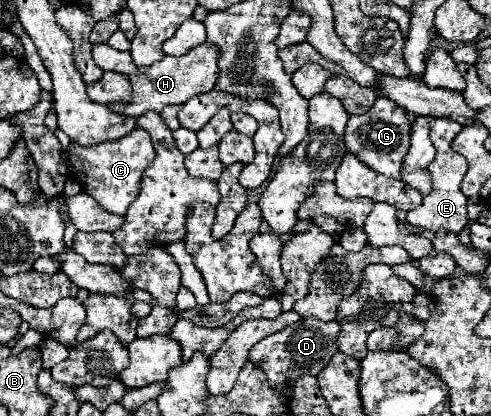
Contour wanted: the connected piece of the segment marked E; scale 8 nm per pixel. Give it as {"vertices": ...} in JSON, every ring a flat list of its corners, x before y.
{"vertices":[[439,117,431,119,431,141,433,141,437,155,427,169,433,175,433,191,427,197,423,197,423,203,417,209,407,213,407,221,415,227,423,227,423,229,431,229,431,231,445,229,449,233,459,233,469,223,467,197,461,191,461,181,463,181,463,175,467,173,467,159,463,159,463,155,459,155,451,149,451,141,461,129,463,129,463,125,455,123,453,119,439,119]]}

